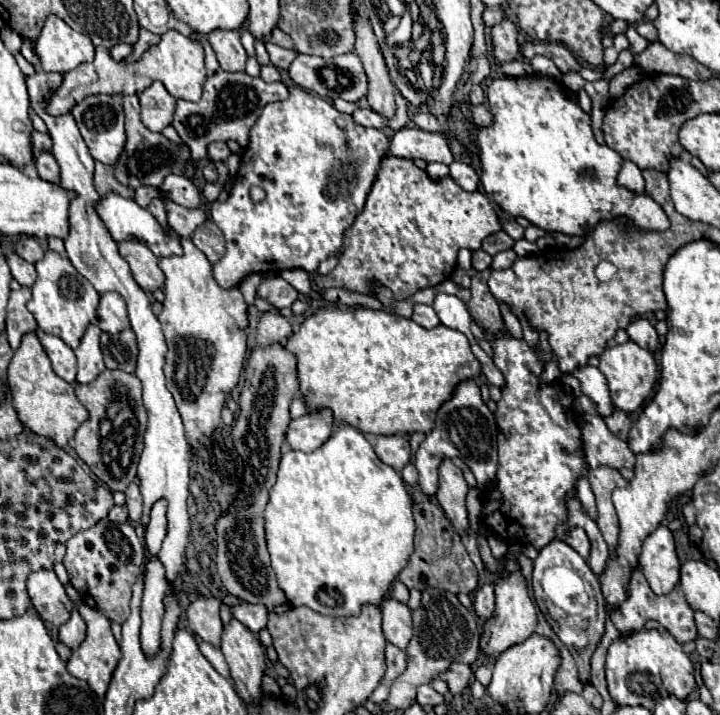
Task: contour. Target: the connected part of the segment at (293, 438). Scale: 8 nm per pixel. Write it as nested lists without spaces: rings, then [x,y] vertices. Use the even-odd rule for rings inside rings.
[[[322,409],[318,413],[306,413],[298,419],[292,419],[288,425],[286,439],[294,451],[310,453],[318,449],[334,431],[332,413]]]

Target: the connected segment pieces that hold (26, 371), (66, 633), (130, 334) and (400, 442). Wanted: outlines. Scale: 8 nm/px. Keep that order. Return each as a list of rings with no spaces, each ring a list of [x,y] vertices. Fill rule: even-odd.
[[[26,333],[22,337],[22,345],[14,353],[8,367],[8,383],[12,391],[12,407],[16,409],[22,425],[36,435],[54,439],[54,443],[62,449],[68,447],[76,429],[88,419],[88,411],[74,395],[74,385],[58,379],[52,371],[50,359],[46,357],[36,333]]]
[[[72,611],[72,617],[58,629],[58,637],[70,649],[80,647],[82,639],[86,637],[86,621],[82,619],[82,615],[78,615],[78,611]]]
[[[126,329],[118,335],[102,333],[100,347],[108,369],[122,369],[126,373],[134,373],[138,359],[138,343],[134,339],[134,331]]]
[[[388,435],[388,437],[378,437],[374,451],[378,459],[386,465],[390,465],[394,471],[400,471],[406,463],[410,463],[410,445],[404,437],[400,435]]]

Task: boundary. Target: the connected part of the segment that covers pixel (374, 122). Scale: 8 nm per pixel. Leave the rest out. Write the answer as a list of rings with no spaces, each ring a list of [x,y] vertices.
[[[360,107],[358,111],[352,113],[354,121],[364,125],[364,127],[376,127],[376,129],[386,129],[388,127],[388,119],[384,115],[378,115],[376,111],[372,111],[370,107]]]

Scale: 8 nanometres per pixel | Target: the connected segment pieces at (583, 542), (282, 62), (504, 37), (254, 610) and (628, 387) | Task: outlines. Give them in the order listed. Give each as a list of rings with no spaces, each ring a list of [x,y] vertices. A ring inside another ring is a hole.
[[[578,527],[570,529],[570,531],[566,533],[564,541],[566,541],[574,551],[578,551],[578,555],[580,555],[582,559],[588,559],[588,555],[590,555],[590,541],[588,541],[588,537],[586,537],[586,533],[584,533],[582,529],[578,529]]]
[[[266,43],[266,49],[268,49],[272,65],[276,65],[278,69],[288,69],[290,63],[298,55],[294,49],[284,49],[284,47],[278,47],[278,45],[272,45],[272,43]]]
[[[504,19],[502,23],[492,27],[492,47],[494,47],[494,57],[496,61],[512,61],[518,57],[520,53],[520,45],[516,41],[518,31],[516,25],[508,19]]]
[[[238,603],[238,605],[230,605],[232,615],[244,623],[252,633],[258,633],[260,629],[266,627],[268,621],[268,609],[264,605],[246,605],[246,603]]]
[[[626,341],[622,345],[606,349],[600,355],[598,369],[602,371],[602,375],[608,381],[612,403],[618,409],[626,411],[626,413],[632,413],[632,411],[640,409],[644,405],[644,401],[650,397],[650,393],[654,389],[654,383],[656,383],[656,361],[654,361],[654,355],[650,351],[638,347],[634,341]]]

